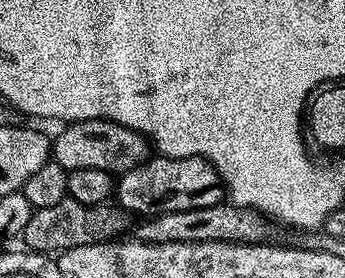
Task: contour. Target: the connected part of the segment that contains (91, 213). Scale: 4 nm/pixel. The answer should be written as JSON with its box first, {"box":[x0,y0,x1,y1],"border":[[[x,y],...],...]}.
{"box":[22,198,129,253],"border":[[[64,198],[58,205],[33,210],[22,236],[23,246],[37,253],[59,253],[74,245],[94,245],[119,240],[129,230],[129,212],[111,202],[82,205],[82,201]]]}

